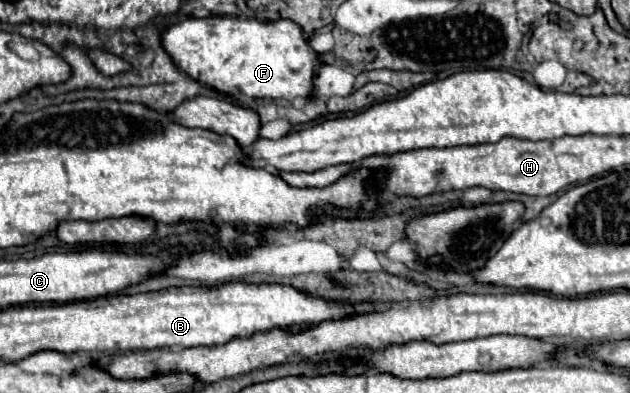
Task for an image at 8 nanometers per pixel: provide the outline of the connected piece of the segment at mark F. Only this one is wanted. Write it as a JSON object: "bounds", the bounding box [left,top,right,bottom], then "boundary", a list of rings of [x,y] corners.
{"bounds":[163,16,323,102],"boundary":[[[245,16],[188,17],[163,32],[163,46],[177,68],[181,68],[185,74],[231,96],[241,92],[249,98],[273,98],[287,102],[299,96],[307,98],[309,92],[313,92],[313,78],[317,74],[317,68],[323,64],[319,54],[303,36],[301,26],[291,20],[260,21]]]}

